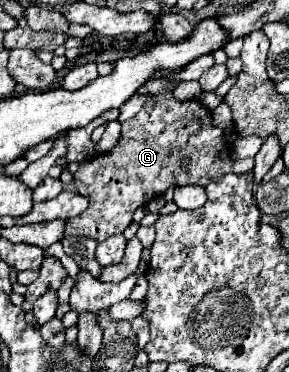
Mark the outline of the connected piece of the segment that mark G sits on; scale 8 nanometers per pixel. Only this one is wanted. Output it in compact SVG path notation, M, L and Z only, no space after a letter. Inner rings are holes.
M159 93L155 103L147 103L133 119L121 123L121 127L123 131L113 151L97 153L93 159L79 163L73 183L79 193L89 197L89 207L65 223L63 239L83 235L101 243L111 235L123 233L133 221L135 209L161 197L169 187L205 187L225 173L253 169L253 159L243 163L229 159L223 129L213 127L211 111L195 99L179 103L171 93Z

